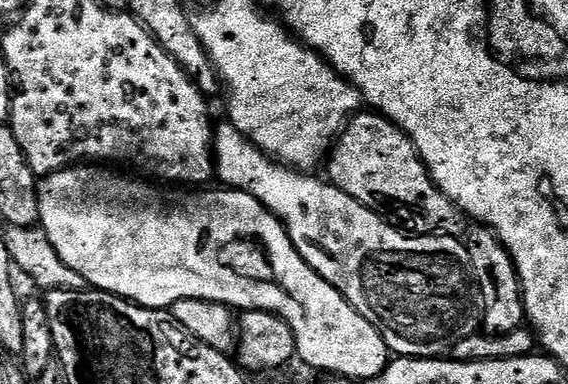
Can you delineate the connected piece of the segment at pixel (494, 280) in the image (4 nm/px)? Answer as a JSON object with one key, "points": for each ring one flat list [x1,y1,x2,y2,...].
{"points":[[482,225,476,226,476,228,471,235,471,240,466,240,465,246,469,253,477,291,481,296,482,330,489,335,513,333,525,323,523,290,519,284,519,274,509,253,503,248,503,242,495,236,495,232]]}

